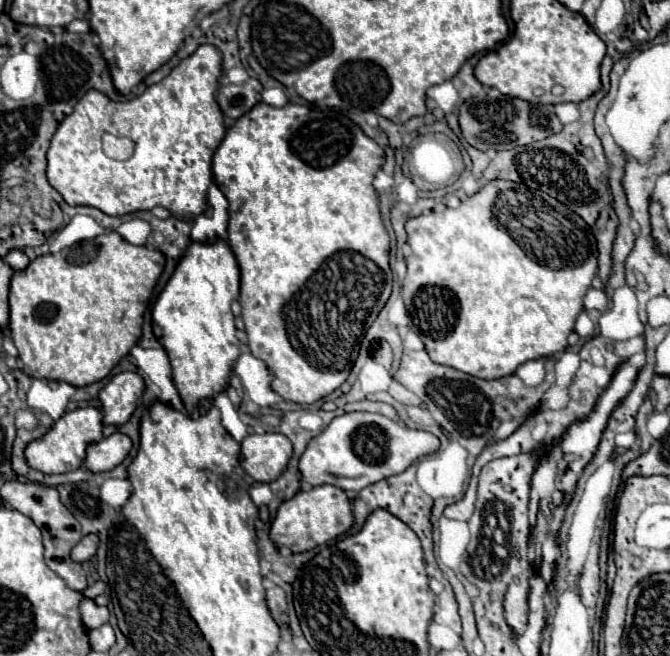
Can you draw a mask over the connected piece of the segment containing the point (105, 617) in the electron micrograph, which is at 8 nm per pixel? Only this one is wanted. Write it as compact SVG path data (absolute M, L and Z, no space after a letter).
M83 597L83 599L81 599L79 611L81 611L81 619L83 619L83 623L85 623L87 629L101 627L103 623L109 621L109 609L107 609L107 607L99 607L99 605L97 605L93 599L89 599L89 597Z

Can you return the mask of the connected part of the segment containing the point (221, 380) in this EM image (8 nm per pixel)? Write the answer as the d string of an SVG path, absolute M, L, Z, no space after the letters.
M215 239L211 243L191 241L179 259L171 279L159 293L153 305L153 333L157 341L165 347L171 367L175 387L179 387L179 395L189 411L193 405L205 397L215 397L229 383L229 373L233 369L233 361L239 357L239 339L235 337L235 323L231 313L231 303L239 299L239 265L229 249L227 241Z

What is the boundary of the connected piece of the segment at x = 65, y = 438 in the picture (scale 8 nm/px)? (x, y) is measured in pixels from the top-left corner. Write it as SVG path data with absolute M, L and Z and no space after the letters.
M79 407L75 411L65 413L59 421L55 421L51 425L51 429L41 439L35 439L25 447L27 465L41 473L69 473L69 471L79 469L83 465L87 445L95 443L103 437L101 419L103 419L103 415L95 407Z

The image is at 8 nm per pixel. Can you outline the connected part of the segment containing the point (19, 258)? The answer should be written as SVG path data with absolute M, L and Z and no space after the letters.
M11 249L7 255L5 255L5 261L13 267L13 269L25 269L29 265L29 257L25 255L23 249Z

